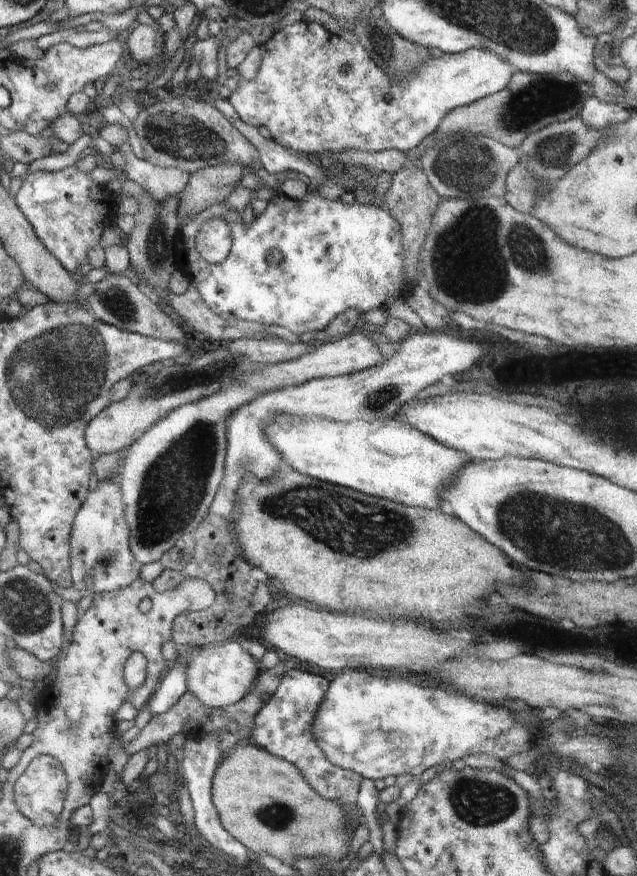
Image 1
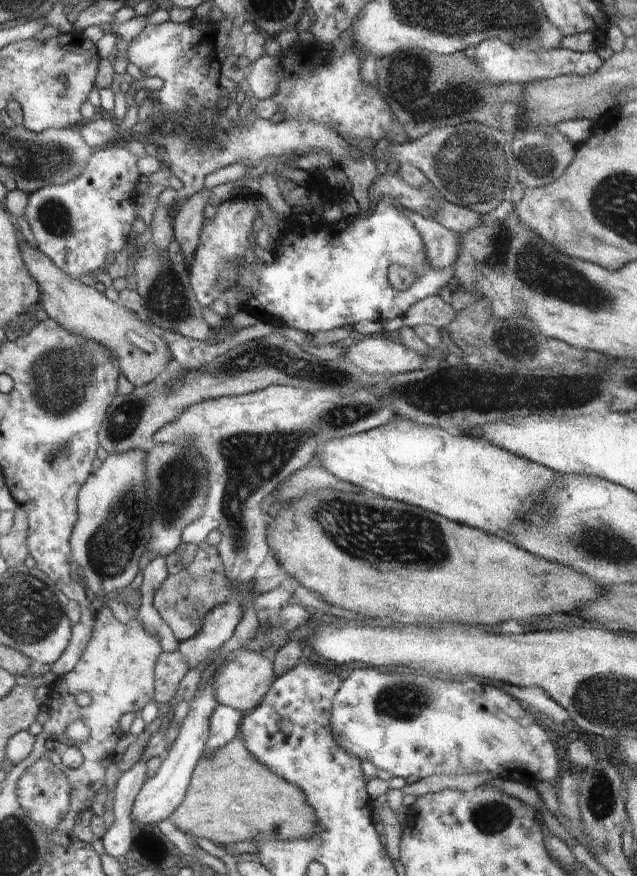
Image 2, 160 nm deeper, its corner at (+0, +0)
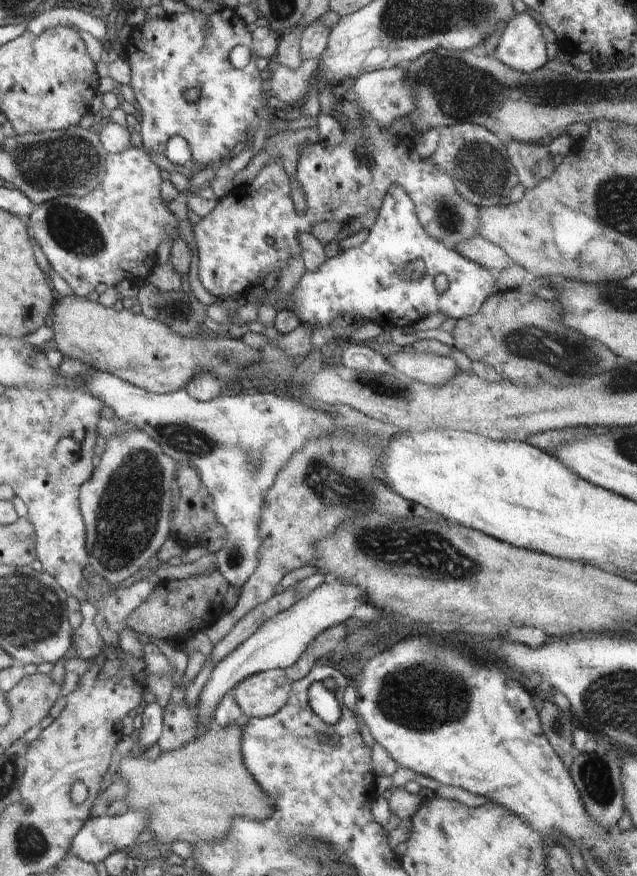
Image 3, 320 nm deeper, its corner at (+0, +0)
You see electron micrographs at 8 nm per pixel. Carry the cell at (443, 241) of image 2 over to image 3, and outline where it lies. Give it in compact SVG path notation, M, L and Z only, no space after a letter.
M478 235L472 236L470 240L466 240L462 244L456 244L453 249L464 256L466 260L476 262L482 268L491 270L493 273L514 265L510 256L500 246L496 246L496 244L492 244L492 242L484 240Z

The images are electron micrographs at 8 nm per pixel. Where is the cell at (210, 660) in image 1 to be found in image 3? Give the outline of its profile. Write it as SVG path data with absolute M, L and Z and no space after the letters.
M269 669L248 676L234 688L234 700L249 718L272 716L288 701L292 681L282 669Z

